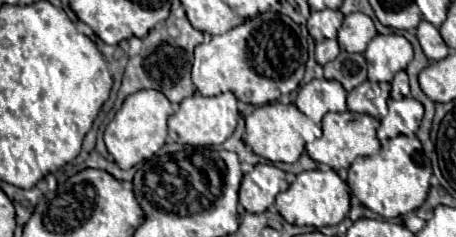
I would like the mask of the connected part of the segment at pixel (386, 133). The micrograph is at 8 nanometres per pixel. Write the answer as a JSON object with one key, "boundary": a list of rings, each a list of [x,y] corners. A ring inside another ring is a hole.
{"boundary":[[[412,97],[388,101],[388,115],[382,117],[378,139],[392,139],[396,135],[414,135],[424,117],[424,107]]]}

